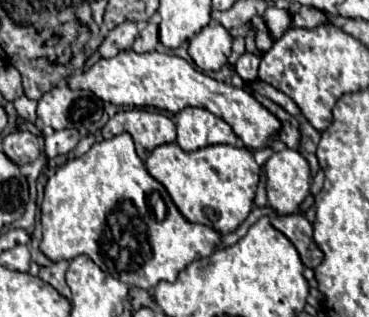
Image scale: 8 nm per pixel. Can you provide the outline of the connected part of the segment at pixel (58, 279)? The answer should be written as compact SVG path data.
M59 261L59 263L53 263L53 265L49 265L49 267L41 267L39 277L41 277L45 283L53 285L61 295L65 295L65 297L69 299L69 297L71 297L71 291L69 291L69 287L67 287L67 283L65 283L67 265L69 265L67 261Z

